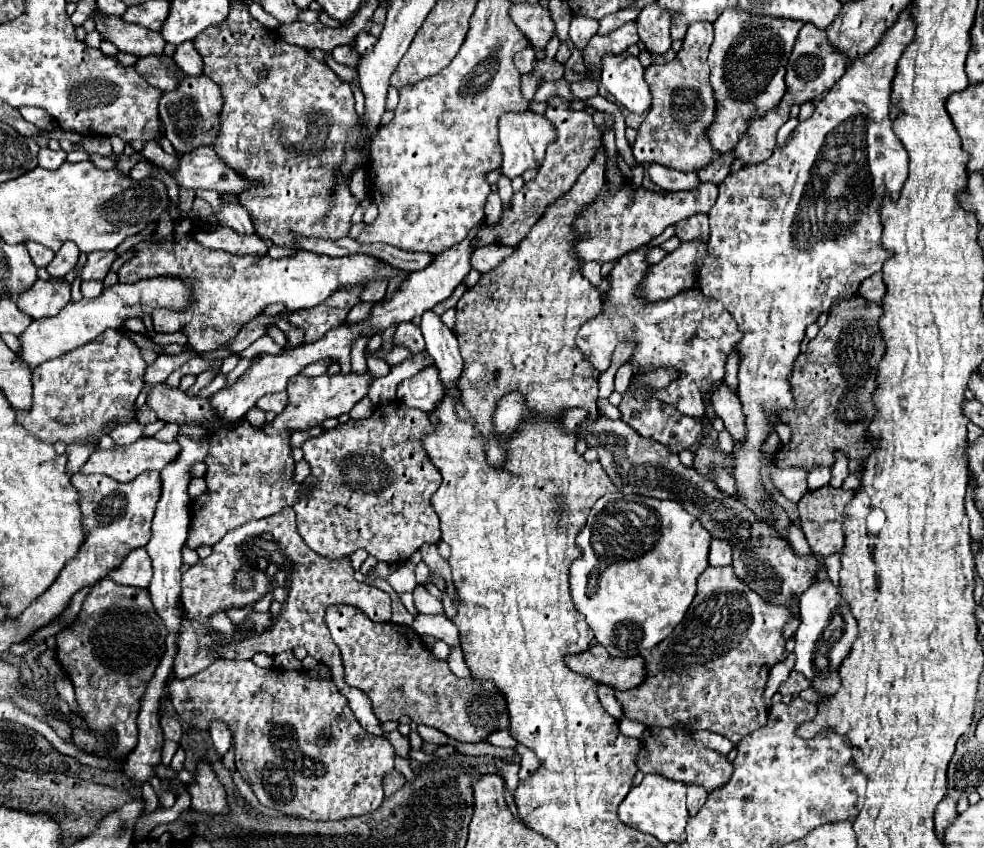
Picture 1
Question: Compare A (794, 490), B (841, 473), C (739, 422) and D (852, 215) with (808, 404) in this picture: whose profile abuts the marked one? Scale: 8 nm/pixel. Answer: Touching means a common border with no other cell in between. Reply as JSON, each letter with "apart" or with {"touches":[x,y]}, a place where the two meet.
{"A":{"touches":[788,467]},"B":{"touches":[835,456]},"C":"apart","D":{"touches":[790,388]}}

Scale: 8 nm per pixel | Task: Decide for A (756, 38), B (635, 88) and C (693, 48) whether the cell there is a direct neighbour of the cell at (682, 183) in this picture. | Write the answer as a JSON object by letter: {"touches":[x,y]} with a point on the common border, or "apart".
{"A":{"touches":[698,177]},"B":"apart","C":{"touches":[672,167]}}

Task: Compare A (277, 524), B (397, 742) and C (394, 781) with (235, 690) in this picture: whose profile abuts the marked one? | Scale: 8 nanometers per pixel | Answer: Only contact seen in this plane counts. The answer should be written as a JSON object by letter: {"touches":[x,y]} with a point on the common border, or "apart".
{"A":{"touches":[353,711]},"B":{"touches":[389,744]},"C":{"touches":[382,780]}}

